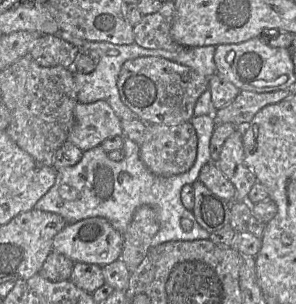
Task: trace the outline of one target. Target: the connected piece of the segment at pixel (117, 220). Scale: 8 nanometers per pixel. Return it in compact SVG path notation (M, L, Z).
M213 115L193 116L190 123L194 126L197 137L197 157L193 166L185 173L163 177L152 173L140 159L139 145L125 138L123 151L125 156L120 161L113 161L107 152L100 146L83 152L81 160L73 166L56 169L56 180L49 191L43 195L35 205L36 209L56 213L62 216L68 223L75 223L90 217L103 217L120 233L123 234L130 224L135 210L141 205L149 205L157 212L160 228L151 241L151 247L168 241L193 241L198 239L209 239L210 233L203 229L195 219L193 213L187 210L181 202L181 189L184 185L192 185L198 180L201 168L211 162L210 140L216 127Z

